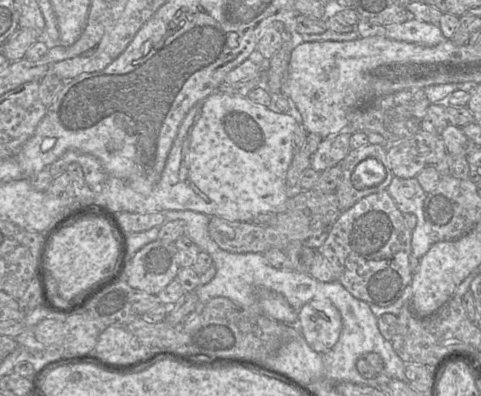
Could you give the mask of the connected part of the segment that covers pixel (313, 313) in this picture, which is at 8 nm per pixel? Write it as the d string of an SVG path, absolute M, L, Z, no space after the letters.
M329 299L311 300L298 311L297 325L299 334L314 351L326 353L339 339L342 318Z

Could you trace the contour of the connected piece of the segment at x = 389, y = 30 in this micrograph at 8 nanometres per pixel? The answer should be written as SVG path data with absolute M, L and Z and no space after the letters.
M410 17L400 24L386 25L386 37L396 41L435 46L447 40L440 27Z

